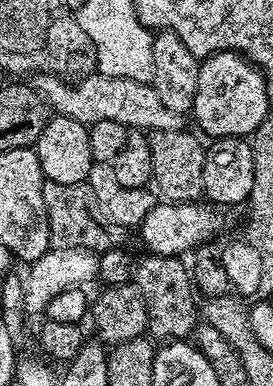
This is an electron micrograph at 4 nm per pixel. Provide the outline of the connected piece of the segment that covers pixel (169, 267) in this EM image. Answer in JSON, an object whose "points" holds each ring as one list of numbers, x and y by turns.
{"points":[[146,254,145,260,135,267,135,285,145,302,149,314,148,334,157,341,188,340,197,330,199,299,193,296,195,283,191,271,181,264,180,258,171,255]]}

